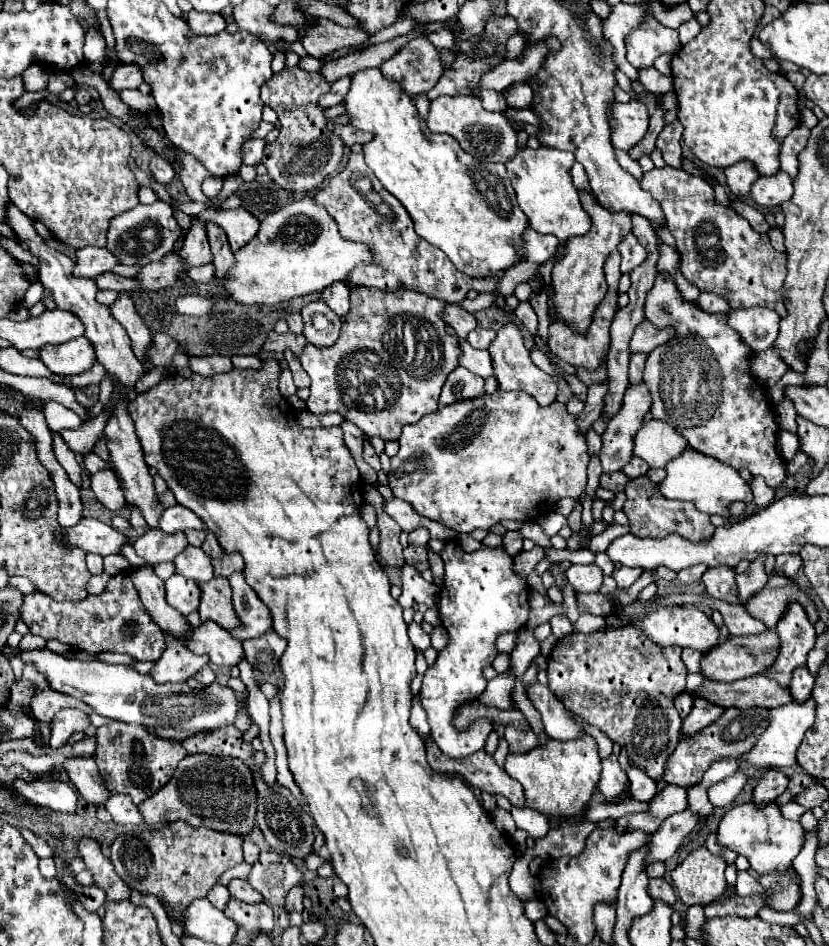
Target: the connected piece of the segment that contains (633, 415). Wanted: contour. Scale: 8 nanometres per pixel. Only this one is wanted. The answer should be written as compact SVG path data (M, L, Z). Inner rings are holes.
M642 382L626 390L622 408L608 422L608 428L602 434L602 450L598 458L604 472L618 472L632 460L634 436L640 430L644 416L650 412L650 404L652 396Z

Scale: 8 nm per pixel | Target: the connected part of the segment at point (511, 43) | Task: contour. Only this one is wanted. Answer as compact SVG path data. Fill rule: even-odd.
M522 34L511 36L506 44L506 60L511 60L522 54L527 45L527 39Z

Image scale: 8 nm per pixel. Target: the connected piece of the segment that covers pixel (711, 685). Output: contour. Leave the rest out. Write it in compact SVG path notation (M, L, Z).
M764 674L728 682L728 684L704 680L704 684L694 694L714 704L720 704L724 708L730 708L730 706L778 708L790 702L790 688L778 688L778 684L774 684L774 680L768 680Z

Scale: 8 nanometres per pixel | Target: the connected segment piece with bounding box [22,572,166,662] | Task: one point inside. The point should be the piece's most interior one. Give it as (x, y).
(114, 621)

